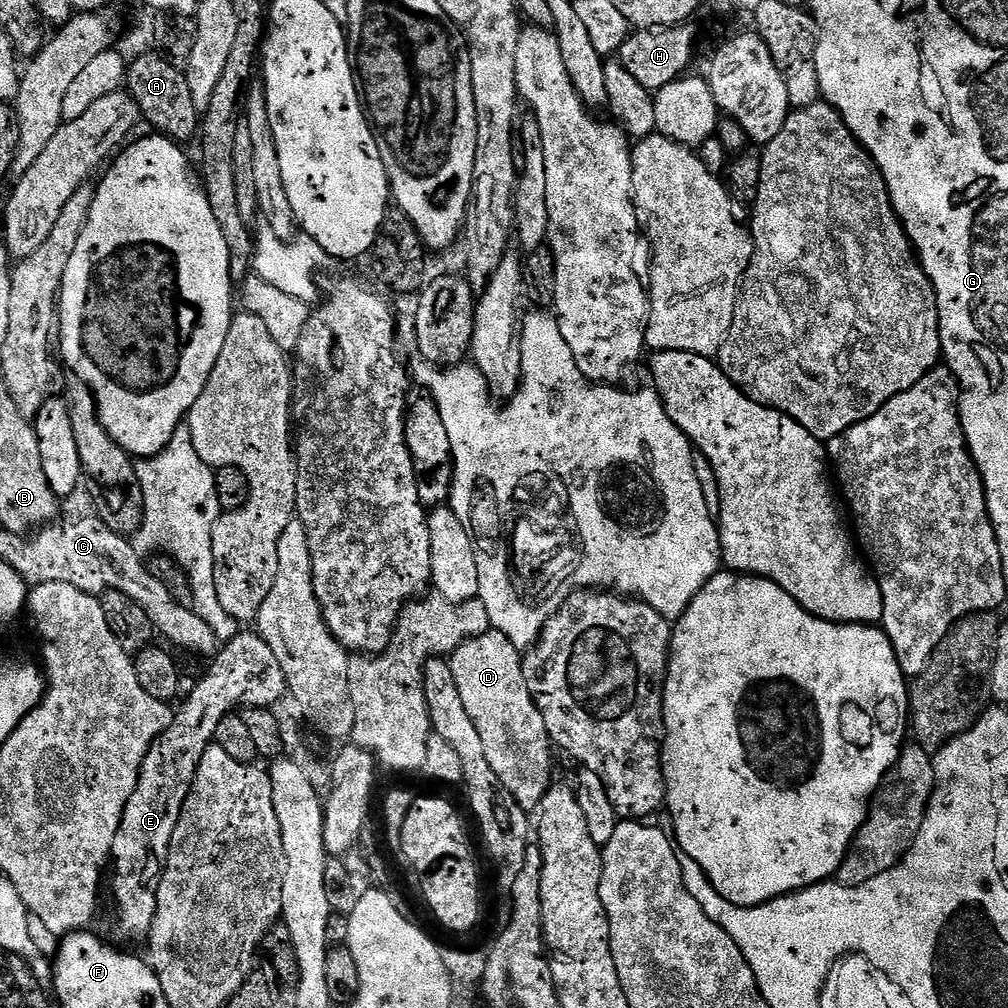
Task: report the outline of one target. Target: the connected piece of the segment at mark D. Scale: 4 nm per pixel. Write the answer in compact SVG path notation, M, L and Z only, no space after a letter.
M490 630L478 638L469 638L462 646L458 646L458 650L450 657L450 663L454 670L454 682L458 682L458 695L466 705L466 711L470 713L474 727L478 729L482 746L486 750L486 759L490 761L494 774L498 774L502 786L506 786L506 790L514 794L518 806L522 806L524 812L535 813L540 807L542 798L554 784L552 780L554 745L524 677L521 649L516 648L514 642L506 638L506 634Z

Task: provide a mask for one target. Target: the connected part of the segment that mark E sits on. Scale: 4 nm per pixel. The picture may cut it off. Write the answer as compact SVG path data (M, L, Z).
M240 631L233 640L227 641L216 655L211 657L209 664L212 665L205 670L204 677L193 686L192 693L188 697L187 695L183 697L184 705L180 709L178 707L175 709L168 729L150 746L140 767L138 786L134 794L130 794L130 802L126 802L126 810L118 826L118 834L114 834L111 859L114 864L116 860L116 873L112 876L112 896L116 899L116 928L124 940L147 941L154 926L154 918L158 910L158 886L162 882L164 861L170 854L174 826L178 826L178 818L192 789L196 767L202 762L202 754L206 754L209 744L215 741L218 722L222 722L222 718L233 715L234 710L241 706L272 708L286 696L282 666L278 666L278 658L274 658L274 650L270 650L270 646L266 646L266 642L255 631Z

